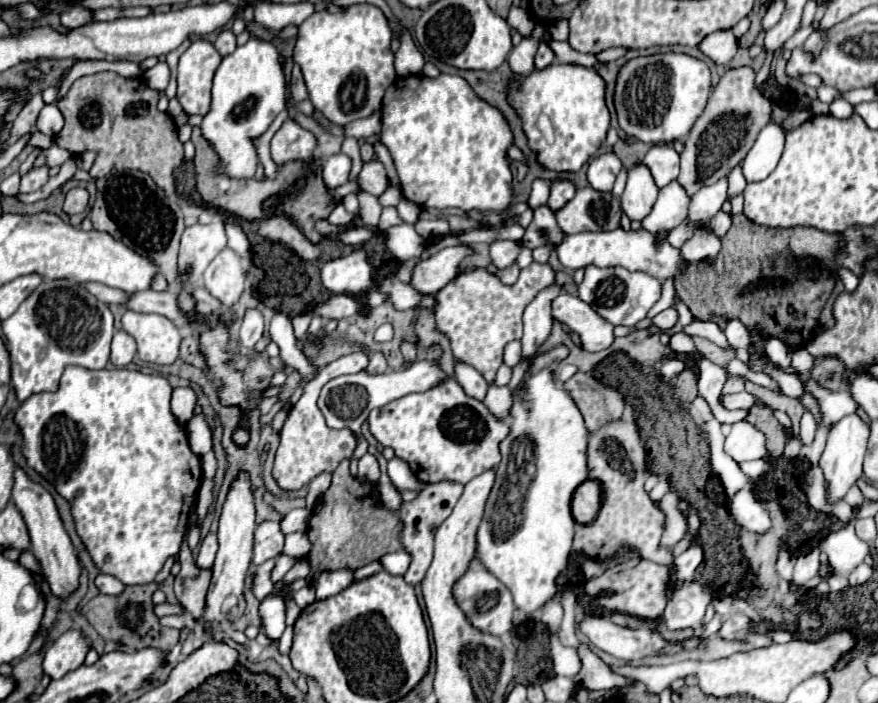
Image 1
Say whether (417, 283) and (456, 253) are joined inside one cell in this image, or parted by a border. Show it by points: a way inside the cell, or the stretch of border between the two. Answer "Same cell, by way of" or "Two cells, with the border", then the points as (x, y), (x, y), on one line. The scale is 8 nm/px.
Same cell, by way of (440, 276)

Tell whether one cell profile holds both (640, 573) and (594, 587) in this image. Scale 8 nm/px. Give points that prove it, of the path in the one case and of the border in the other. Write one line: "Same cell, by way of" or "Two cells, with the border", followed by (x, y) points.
Same cell, by way of (617, 578)

